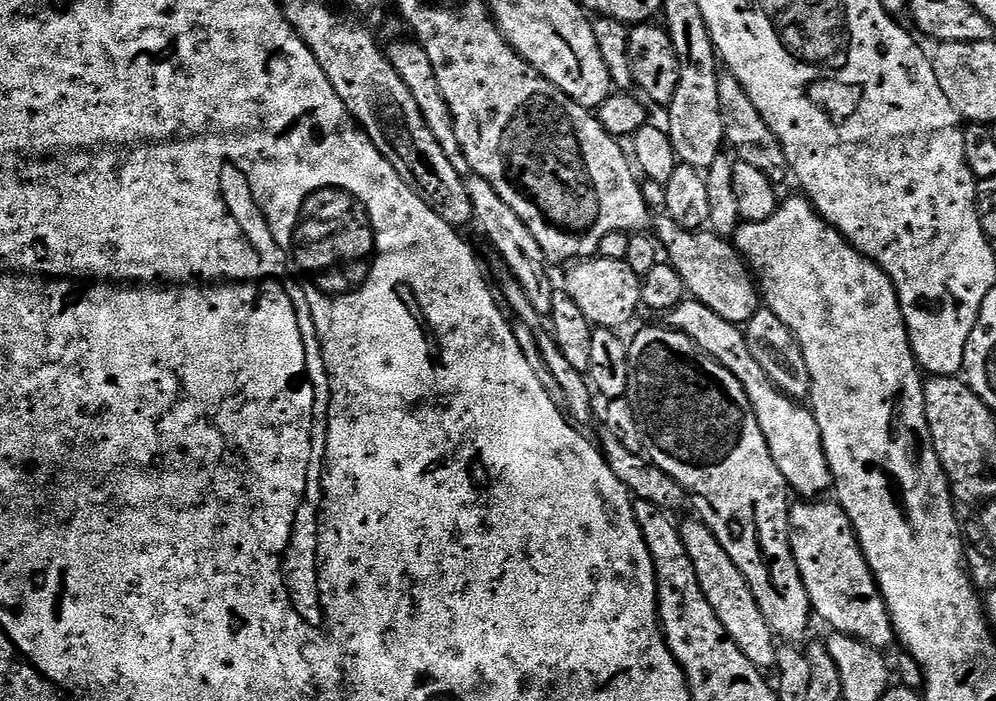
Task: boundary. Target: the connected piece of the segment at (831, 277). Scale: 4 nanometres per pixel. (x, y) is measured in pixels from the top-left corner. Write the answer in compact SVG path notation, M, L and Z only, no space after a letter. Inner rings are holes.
M797 197L785 199L766 221L741 223L734 236L748 236L748 227L756 228L756 232L752 232L752 236L756 236L756 260L749 263L749 267L759 278L763 303L782 319L799 342L805 373L810 376L809 407L816 404L816 388L824 388L828 396L836 396L836 416L852 416L852 420L836 420L836 424L884 424L884 408L880 408L884 396L880 396L880 388L904 388L904 392L916 392L916 396L922 396L916 408L920 408L920 418L925 418L924 380L912 352L908 328L904 325L900 300L892 280L822 219L805 197ZM908 368L912 368L912 376L920 376L916 388L912 388ZM840 400L856 404L860 412L844 412Z

